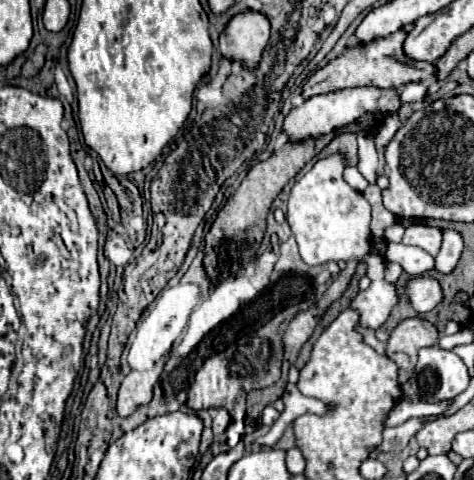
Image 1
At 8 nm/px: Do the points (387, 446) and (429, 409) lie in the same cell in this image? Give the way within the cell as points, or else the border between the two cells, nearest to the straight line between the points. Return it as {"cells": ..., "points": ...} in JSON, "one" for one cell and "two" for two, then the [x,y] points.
{"cells":"two","points":[[384,427],[393,427],[404,424],[407,420],[410,420],[411,418],[425,419]]}

